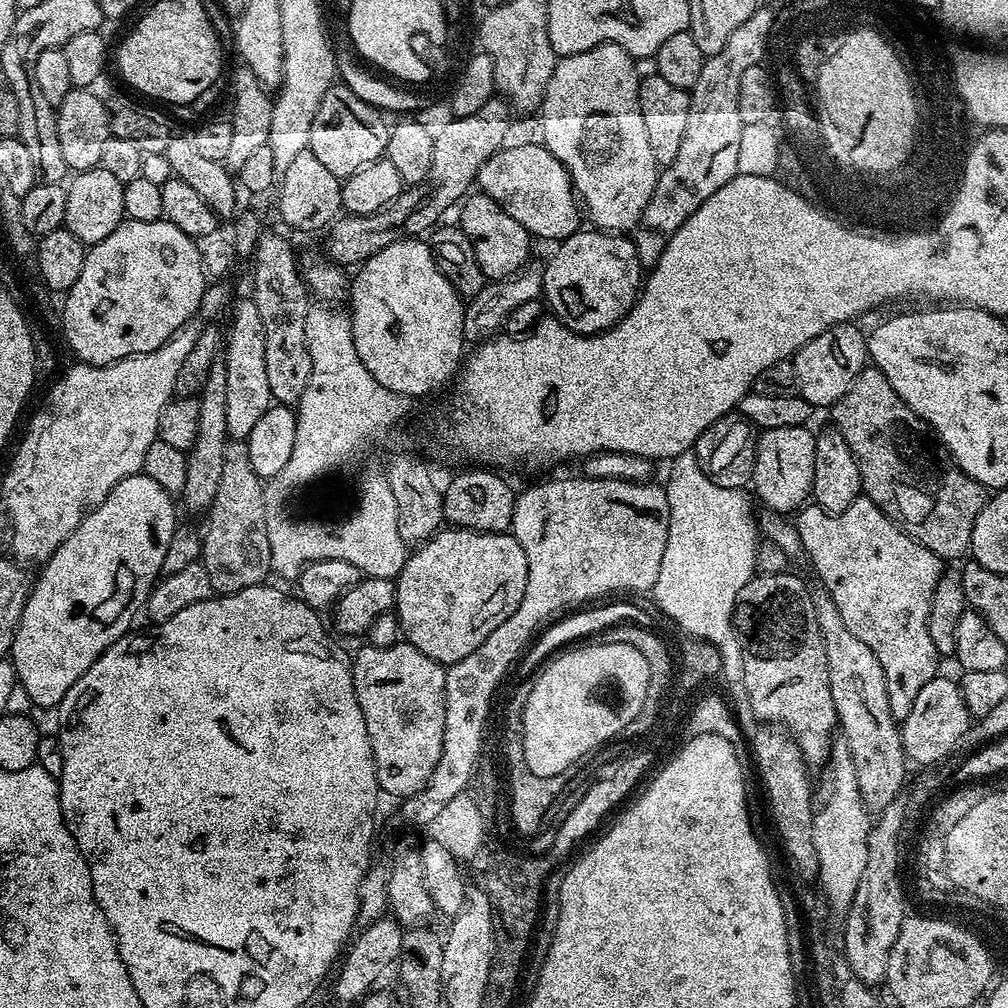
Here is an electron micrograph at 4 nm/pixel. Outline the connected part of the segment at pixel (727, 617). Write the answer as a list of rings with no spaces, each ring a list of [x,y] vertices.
[[[695,451],[676,456],[667,468],[666,551],[662,554],[662,566],[658,566],[658,582],[654,582],[650,596],[684,634],[713,644],[720,655],[723,679],[739,685],[744,679],[742,646],[732,625],[732,611],[738,590],[756,572],[758,520],[754,512],[752,516],[753,501],[745,489],[710,482],[702,466],[698,466]]]

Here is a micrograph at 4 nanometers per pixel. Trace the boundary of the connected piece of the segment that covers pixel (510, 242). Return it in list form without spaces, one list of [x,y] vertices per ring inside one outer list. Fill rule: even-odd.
[[[469,194],[459,205],[459,212],[458,226],[464,231],[466,238],[470,238],[470,246],[474,246],[474,258],[478,258],[478,266],[482,266],[482,274],[489,281],[515,276],[529,263],[528,231],[514,222],[514,218],[510,218],[510,214],[506,214],[506,210],[502,210],[502,206],[494,202],[494,198],[483,194]]]

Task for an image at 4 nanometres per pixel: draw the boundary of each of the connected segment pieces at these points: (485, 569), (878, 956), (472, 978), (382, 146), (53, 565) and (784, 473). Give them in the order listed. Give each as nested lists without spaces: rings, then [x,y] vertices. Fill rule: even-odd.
[[[455,526],[441,527],[423,544],[409,555],[408,561],[400,575],[396,577],[395,614],[400,619],[400,630],[403,639],[414,645],[426,658],[434,658],[434,662],[451,666],[462,662],[466,654],[474,654],[514,610],[518,610],[518,602],[522,602],[522,594],[526,594],[528,581],[528,563],[526,550],[508,532],[475,532],[469,528]]]
[[[899,799],[891,800],[891,802],[885,806],[885,808],[879,809],[878,815],[875,817],[874,823],[869,830],[869,845],[867,847],[867,859],[866,866],[863,867],[862,878],[859,879],[858,890],[854,893],[853,904],[850,905],[847,915],[843,917],[844,922],[844,958],[842,954],[842,960],[848,963],[848,968],[855,979],[860,980],[864,984],[871,984],[873,986],[883,985],[888,978],[888,963],[890,962],[890,950],[894,946],[894,938],[898,938],[898,930],[902,930],[902,922],[906,915],[906,909],[904,909],[904,884],[900,881],[900,840],[902,841],[902,829],[905,827],[904,822],[904,808],[900,805]]]
[[[469,887],[465,891],[462,910],[451,917],[449,924],[451,924],[450,930],[443,941],[442,985],[486,990],[491,962],[494,959],[494,942],[490,906],[481,887]]]
[[[333,86],[314,115],[307,151],[312,152],[330,174],[347,178],[387,153],[390,124],[383,118],[381,110],[358,98],[348,87]]]
[[[143,474],[126,478],[122,482],[118,482],[118,486],[114,486],[114,490],[110,490],[110,494],[106,494],[103,502],[60,543],[58,550],[54,550],[54,554],[50,559],[43,561],[41,568],[44,569],[41,570],[40,577],[37,580],[35,577],[34,583],[31,585],[26,598],[26,606],[22,610],[20,624],[14,634],[14,642],[10,653],[10,663],[12,669],[16,671],[19,687],[22,689],[22,692],[24,688],[25,694],[38,707],[55,709],[59,706],[62,698],[66,698],[70,686],[74,686],[74,682],[78,682],[78,678],[82,678],[82,674],[86,674],[86,670],[90,670],[90,666],[94,666],[96,659],[114,642],[118,642],[118,638],[129,635],[130,629],[133,627],[133,625],[131,626],[132,619],[139,612],[141,615],[142,609],[147,605],[148,596],[152,593],[152,589],[162,573],[162,562],[166,558],[166,546],[170,546],[170,538],[178,526],[176,508],[172,504],[175,504],[173,497],[169,496],[166,490],[162,490],[162,486],[158,486],[158,482],[154,482],[154,478]]]
[[[782,426],[766,428],[756,438],[756,461],[750,485],[756,491],[755,499],[764,503],[770,512],[792,514],[809,503],[814,486],[814,458],[816,437],[813,429],[805,426]]]

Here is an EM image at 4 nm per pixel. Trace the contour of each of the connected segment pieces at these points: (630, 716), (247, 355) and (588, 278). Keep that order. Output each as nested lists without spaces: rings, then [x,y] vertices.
[[[588,642],[583,646],[572,646],[567,650],[561,651],[559,654],[553,655],[539,669],[538,675],[533,679],[533,689],[530,690],[530,696],[526,698],[524,710],[524,756],[526,765],[530,768],[531,773],[539,776],[563,776],[569,770],[575,760],[580,760],[584,755],[595,753],[601,745],[608,741],[615,740],[621,734],[623,728],[631,726],[635,720],[641,719],[644,703],[650,698],[648,695],[648,687],[650,686],[650,666],[646,666],[646,658],[642,658],[642,654],[638,650],[634,650],[634,646],[629,644],[602,644],[599,642]]]
[[[250,298],[240,300],[231,309],[232,329],[226,332],[226,418],[228,435],[234,440],[247,440],[258,418],[266,414],[273,403],[270,381],[266,379],[266,330],[262,330],[262,318],[258,306]]]
[[[577,230],[573,236],[568,236],[564,240],[559,241],[559,243],[557,243],[555,245],[556,253],[554,253],[553,256],[549,258],[548,264],[545,263],[543,265],[543,269],[544,269],[544,290],[543,290],[542,296],[543,296],[543,299],[546,301],[546,304],[547,304],[547,299],[548,299],[548,304],[550,307],[552,307],[552,308],[549,308],[551,315],[555,316],[556,319],[559,320],[560,323],[564,325],[564,327],[570,329],[571,332],[577,332],[579,336],[588,336],[588,335],[595,335],[598,332],[607,332],[608,329],[613,328],[616,324],[619,324],[622,317],[624,317],[625,314],[628,313],[629,310],[632,309],[633,304],[636,303],[636,301],[638,299],[638,289],[641,287],[641,284],[642,284],[642,269],[640,266],[640,259],[638,258],[638,254],[636,253],[635,243],[633,243],[633,241],[631,239],[627,240],[629,238],[627,235],[617,234],[614,232],[605,232],[603,230],[591,230],[592,232],[584,232],[584,231],[585,230]]]

